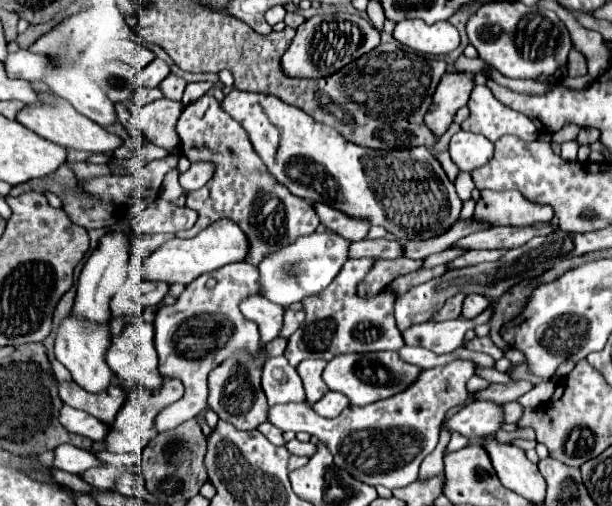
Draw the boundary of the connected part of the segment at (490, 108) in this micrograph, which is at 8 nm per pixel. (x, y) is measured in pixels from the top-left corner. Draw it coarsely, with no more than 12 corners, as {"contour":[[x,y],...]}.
{"contour":[[486,85],[472,89],[460,127],[492,143],[508,133],[536,141],[526,115],[502,105]]}

